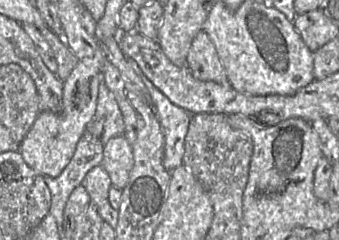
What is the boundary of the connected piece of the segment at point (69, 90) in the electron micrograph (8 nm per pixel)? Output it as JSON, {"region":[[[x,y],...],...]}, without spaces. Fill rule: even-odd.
{"region":[[[94,57],[79,60],[64,80],[59,111],[42,111],[19,146],[26,164],[42,176],[57,177],[73,157],[78,141],[96,112],[101,64]]]}

